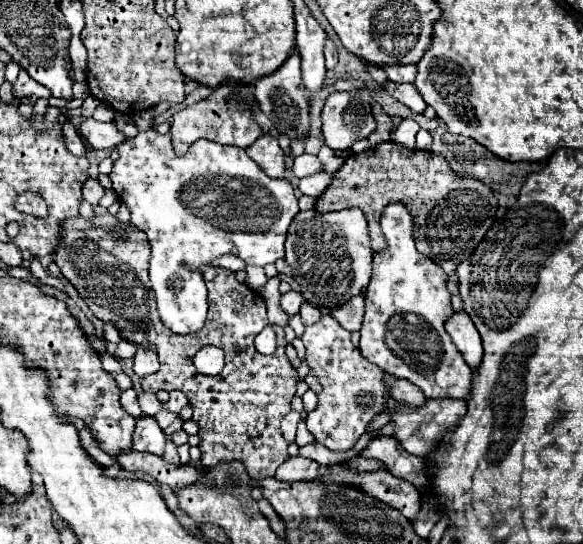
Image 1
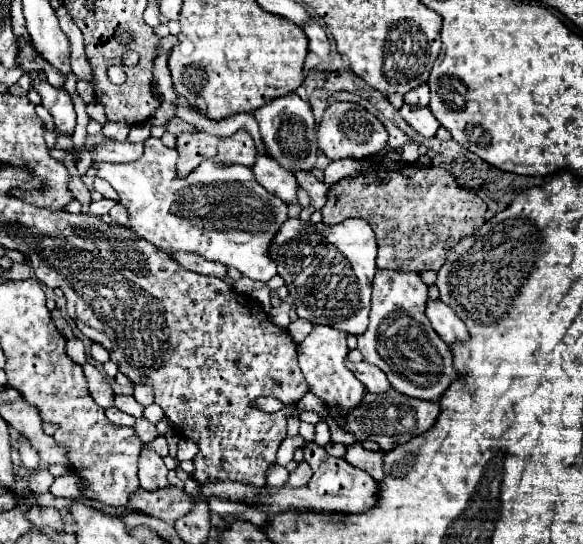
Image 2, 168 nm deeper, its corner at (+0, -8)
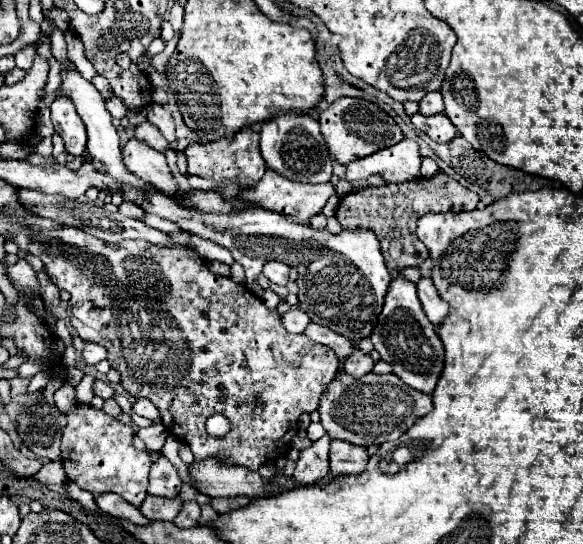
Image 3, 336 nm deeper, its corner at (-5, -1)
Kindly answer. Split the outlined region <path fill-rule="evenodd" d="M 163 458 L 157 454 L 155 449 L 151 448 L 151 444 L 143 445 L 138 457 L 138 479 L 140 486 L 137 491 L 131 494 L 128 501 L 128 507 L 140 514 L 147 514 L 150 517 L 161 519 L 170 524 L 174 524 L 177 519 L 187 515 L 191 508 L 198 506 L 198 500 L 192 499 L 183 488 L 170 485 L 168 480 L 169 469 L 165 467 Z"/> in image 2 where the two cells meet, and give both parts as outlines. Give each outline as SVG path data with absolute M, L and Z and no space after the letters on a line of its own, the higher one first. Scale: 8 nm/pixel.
M151 444L143 445L138 457L138 479L143 490L162 490L170 485L169 469L165 467L163 458L151 448Z
M168 485L162 490L145 491L141 486L131 494L128 507L140 514L161 519L174 524L177 519L187 515L191 508L198 506L198 500L192 499L183 488Z

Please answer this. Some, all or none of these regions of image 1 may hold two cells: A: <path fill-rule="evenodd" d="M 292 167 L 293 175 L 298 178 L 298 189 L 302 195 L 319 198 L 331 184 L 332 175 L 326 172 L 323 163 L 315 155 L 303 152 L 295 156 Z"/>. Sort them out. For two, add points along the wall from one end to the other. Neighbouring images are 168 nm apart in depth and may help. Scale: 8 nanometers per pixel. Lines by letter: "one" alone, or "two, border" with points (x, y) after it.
A: two, border (325, 172), (309, 174), (298, 179)

